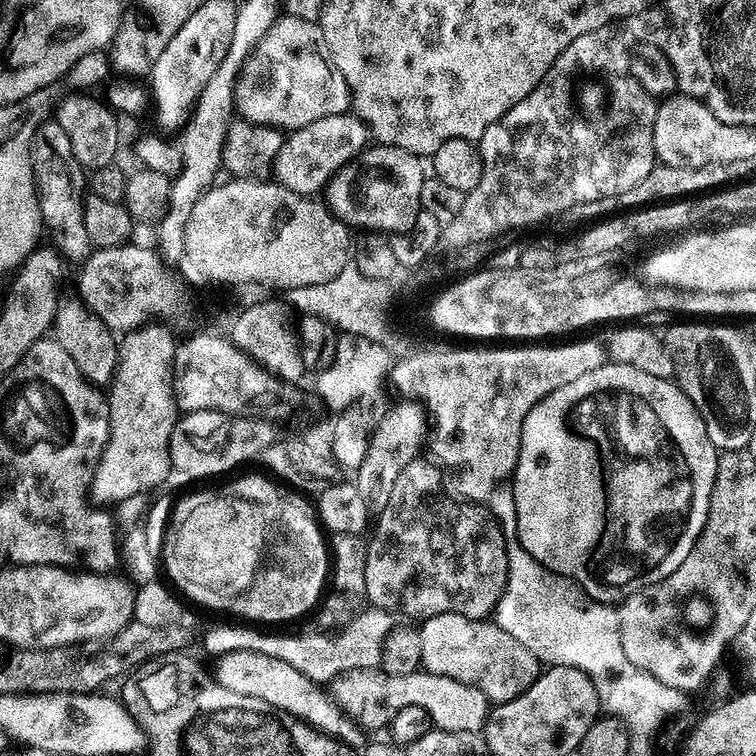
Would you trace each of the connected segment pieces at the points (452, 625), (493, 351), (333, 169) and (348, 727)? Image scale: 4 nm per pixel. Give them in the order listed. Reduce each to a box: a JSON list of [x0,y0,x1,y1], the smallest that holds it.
[[419,612,542,705],[390,340,606,424],[271,114,370,194],[214,649,362,746]]

